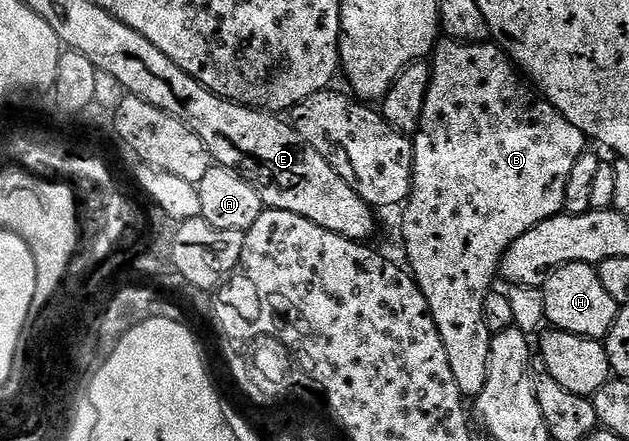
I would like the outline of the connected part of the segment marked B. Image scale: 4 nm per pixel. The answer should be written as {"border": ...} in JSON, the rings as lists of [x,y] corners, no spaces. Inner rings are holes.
{"border":[[[452,40],[438,41],[432,55],[431,55],[431,69],[429,71],[429,87],[427,88],[427,104],[423,104],[423,116],[419,120],[419,128],[417,133],[412,135],[413,144],[413,190],[409,193],[408,202],[404,203],[403,211],[405,215],[401,218],[401,238],[405,241],[405,254],[409,257],[407,263],[408,269],[416,280],[417,286],[423,292],[423,296],[429,305],[429,314],[435,320],[439,336],[443,340],[443,348],[447,348],[447,360],[451,360],[451,372],[455,372],[455,384],[459,384],[459,392],[466,399],[476,399],[479,392],[483,392],[483,384],[487,384],[487,356],[489,355],[489,340],[490,332],[487,324],[483,324],[483,300],[485,295],[489,293],[491,287],[494,285],[493,277],[496,279],[501,267],[501,260],[505,255],[505,250],[519,240],[519,236],[523,236],[523,232],[527,232],[531,228],[535,228],[535,224],[539,224],[548,218],[554,218],[556,214],[562,213],[565,209],[565,193],[567,192],[567,176],[571,176],[571,168],[575,165],[575,160],[579,160],[579,156],[586,153],[587,139],[585,133],[579,128],[575,128],[575,124],[571,124],[571,120],[567,120],[560,112],[549,103],[546,98],[541,97],[540,93],[522,75],[519,73],[514,61],[501,49],[500,46],[494,44],[492,41],[488,42],[454,42]]]}

